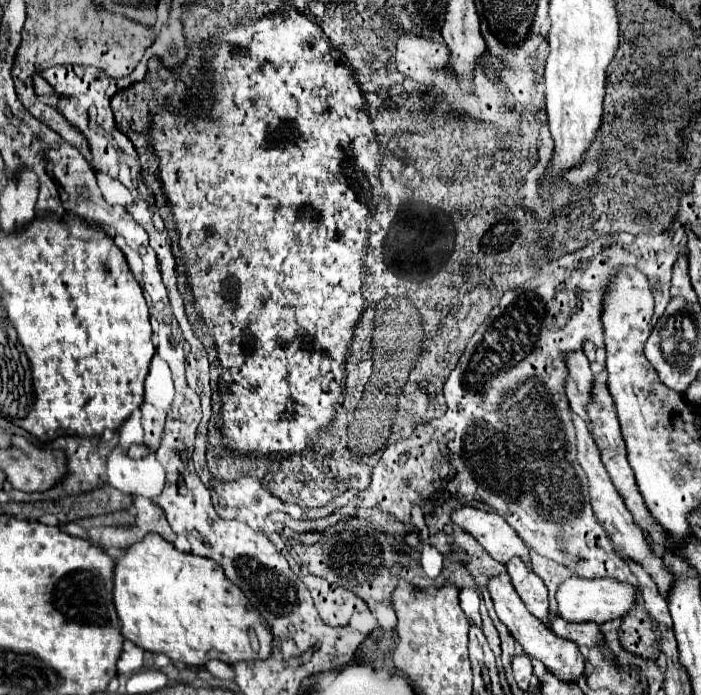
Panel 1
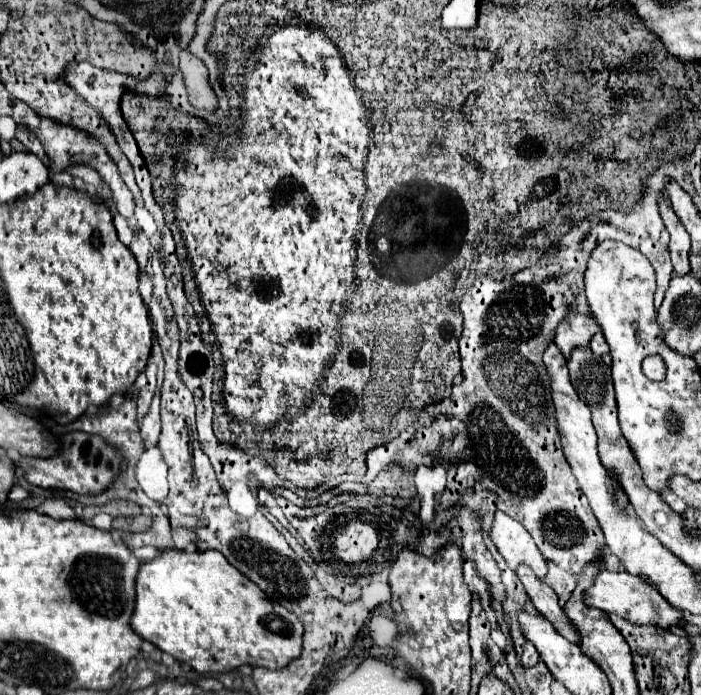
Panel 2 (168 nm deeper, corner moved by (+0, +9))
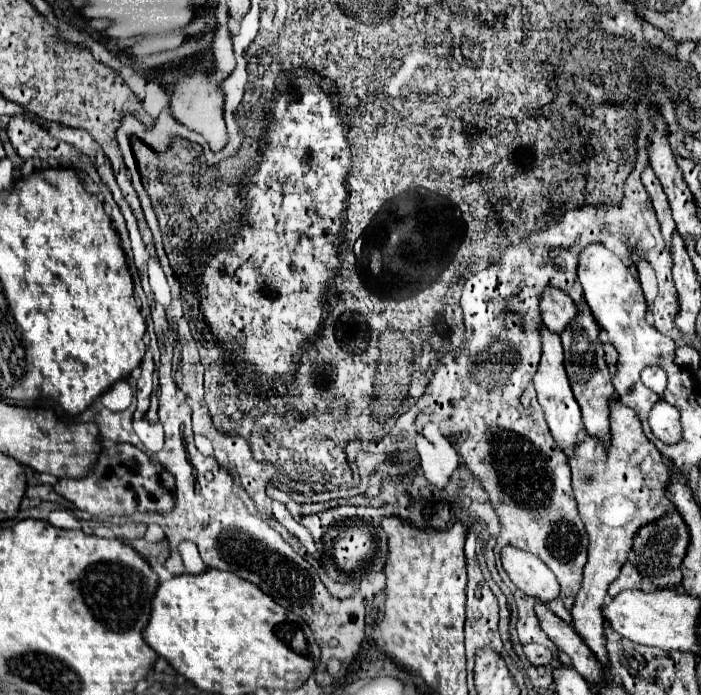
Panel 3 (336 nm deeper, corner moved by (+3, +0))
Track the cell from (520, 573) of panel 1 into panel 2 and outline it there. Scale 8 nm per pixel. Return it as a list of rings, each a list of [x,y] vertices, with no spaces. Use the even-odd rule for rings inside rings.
[[[519,567],[517,569],[517,577],[521,579],[521,583],[525,585],[529,597],[531,597],[531,603],[535,605],[535,609],[547,617],[547,621],[555,627],[555,631],[559,631],[559,635],[563,635],[567,641],[579,645],[579,633],[577,629],[573,627],[571,619],[565,615],[565,611],[561,609],[559,605],[559,599],[557,599],[557,593],[547,587],[543,581],[539,581],[531,569],[527,567]]]

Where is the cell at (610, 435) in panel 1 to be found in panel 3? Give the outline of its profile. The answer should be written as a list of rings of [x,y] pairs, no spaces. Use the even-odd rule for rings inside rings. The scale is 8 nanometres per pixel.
[[[584,306],[576,320],[572,320],[560,334],[564,346],[564,366],[574,392],[576,402],[582,408],[582,420],[592,438],[598,438],[604,446],[610,442],[610,400],[614,396],[614,386],[610,380],[608,366],[604,362],[604,350],[598,342],[600,326],[596,326],[588,306]]]

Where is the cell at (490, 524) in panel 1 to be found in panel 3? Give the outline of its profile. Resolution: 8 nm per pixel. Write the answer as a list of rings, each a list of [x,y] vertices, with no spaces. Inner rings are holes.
[[[508,544],[500,550],[500,560],[516,588],[526,592],[528,596],[540,598],[542,602],[558,596],[560,586],[554,572],[534,554]]]

